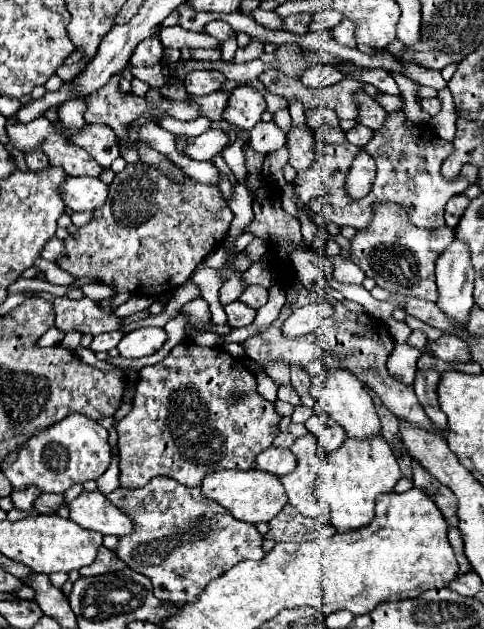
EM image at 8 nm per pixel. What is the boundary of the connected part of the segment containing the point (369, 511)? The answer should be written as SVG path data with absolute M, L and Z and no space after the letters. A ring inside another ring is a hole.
M382 435L366 441L346 439L344 445L334 451L334 455L326 457L326 467L316 483L314 495L330 509L330 523L334 525L336 533L344 533L366 527L374 519L376 497L390 493L400 477L402 473L398 469L396 457Z

